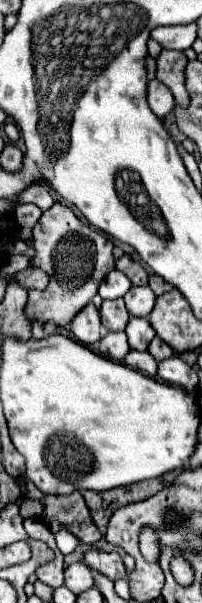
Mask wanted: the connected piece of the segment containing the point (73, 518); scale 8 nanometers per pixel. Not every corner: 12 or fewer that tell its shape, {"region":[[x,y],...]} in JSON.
{"region":[[78,490],[44,496],[40,520],[92,546],[102,538]]}

